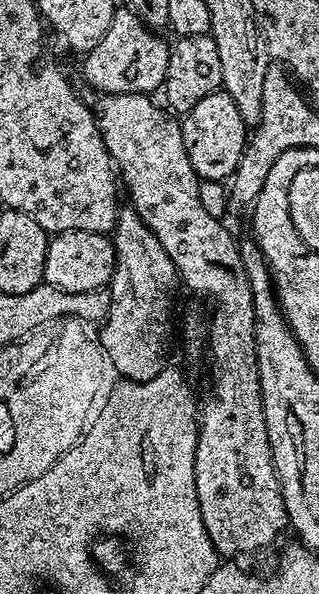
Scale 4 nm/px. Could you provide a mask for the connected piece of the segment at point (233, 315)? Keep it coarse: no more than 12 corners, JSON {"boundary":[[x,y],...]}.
{"boundary":[[151,95],[94,115],[130,206],[208,300],[194,478],[224,558],[289,527],[240,245]]}

